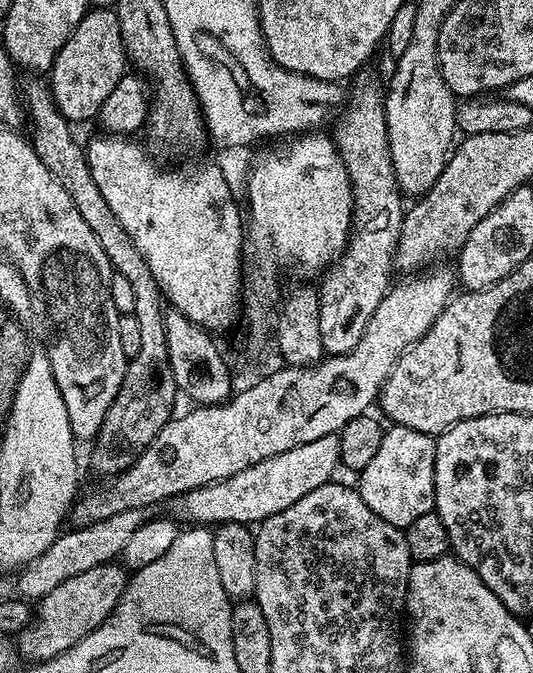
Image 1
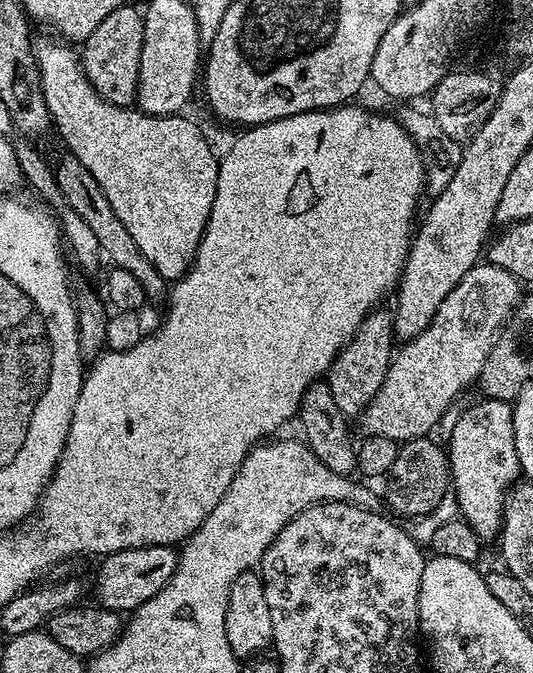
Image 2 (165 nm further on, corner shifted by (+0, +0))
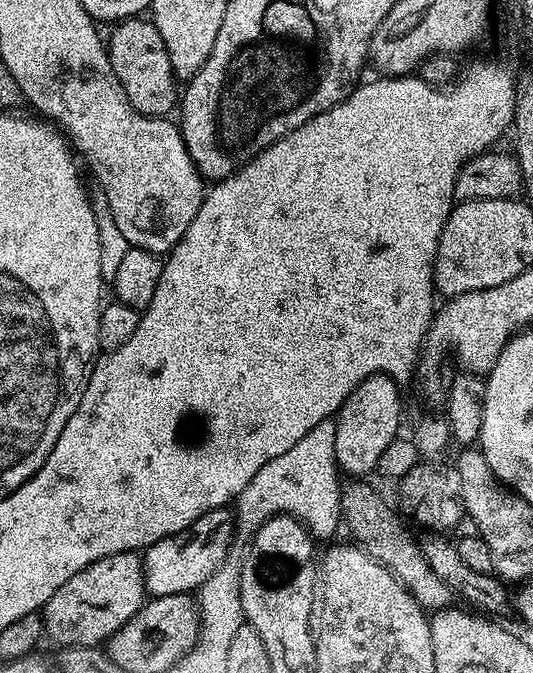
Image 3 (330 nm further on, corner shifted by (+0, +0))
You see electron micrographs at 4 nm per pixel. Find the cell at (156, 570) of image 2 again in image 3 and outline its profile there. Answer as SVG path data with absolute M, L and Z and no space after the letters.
M227 507L215 508L202 514L202 518L190 522L186 530L178 530L178 534L170 534L143 549L145 593L149 597L156 597L199 589L206 578L210 578L210 574L227 561L224 559L232 544L232 528L234 532L233 513Z

